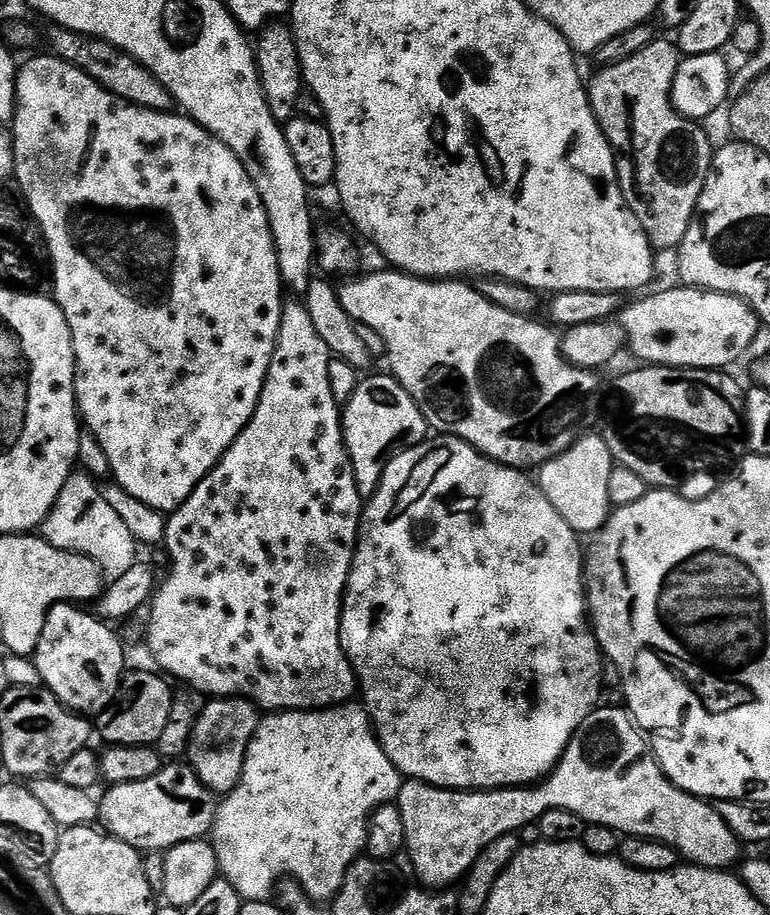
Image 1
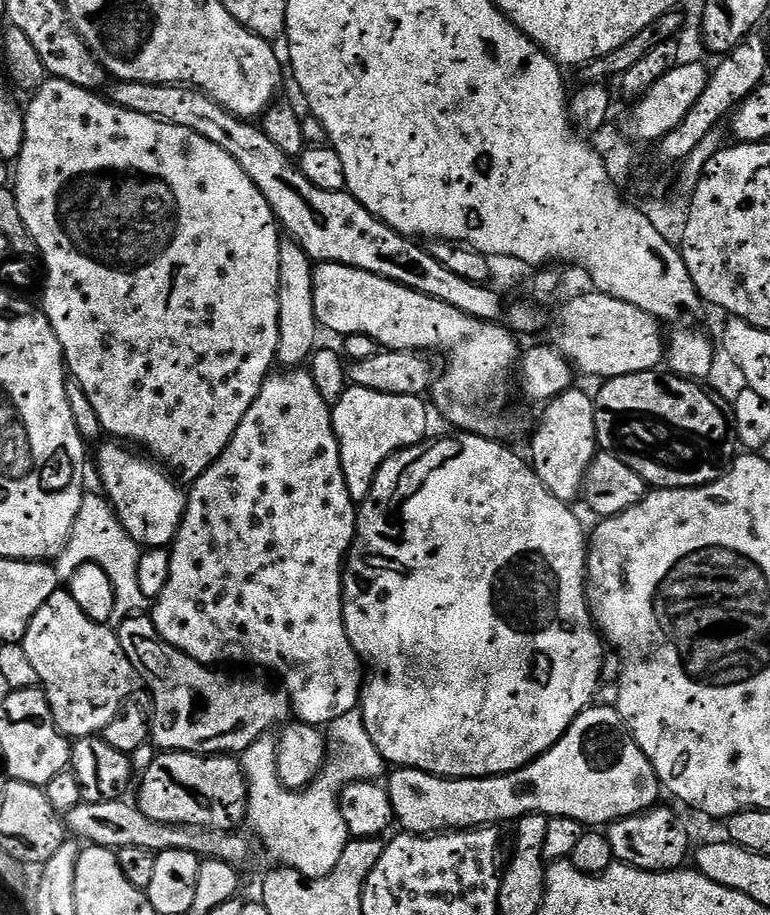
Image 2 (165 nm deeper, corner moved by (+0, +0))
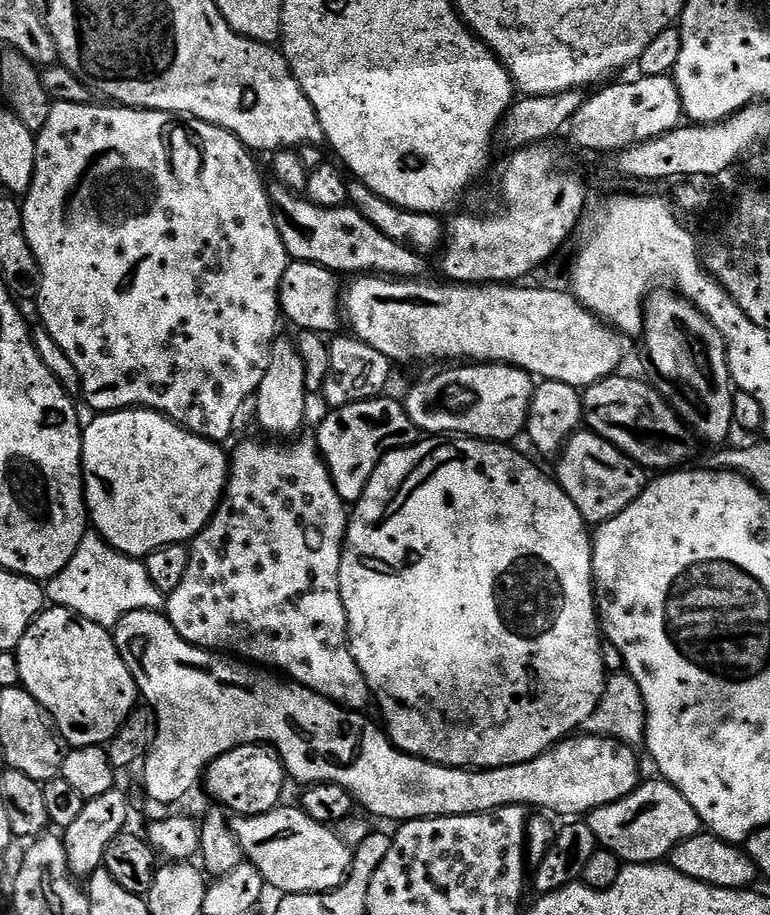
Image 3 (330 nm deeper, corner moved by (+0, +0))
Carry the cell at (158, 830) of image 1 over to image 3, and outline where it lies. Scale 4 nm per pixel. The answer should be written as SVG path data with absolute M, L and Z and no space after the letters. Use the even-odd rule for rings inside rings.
M240 744L213 760L206 769L208 792L217 805L238 816L266 814L281 803L286 773L284 763L271 747L262 744Z

